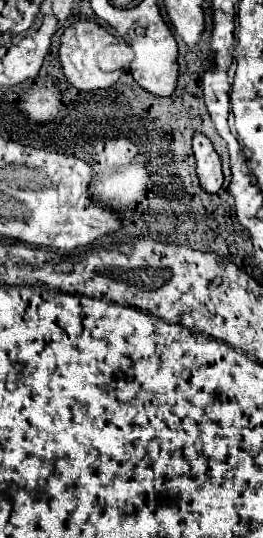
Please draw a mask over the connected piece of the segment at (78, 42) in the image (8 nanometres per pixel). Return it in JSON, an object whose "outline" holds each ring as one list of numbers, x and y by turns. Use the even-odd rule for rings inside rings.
{"outline":[[78,20,70,24,62,34,62,46,60,46,60,60,62,70,70,84,74,84,78,90,100,90,111,87,120,78,120,54,118,54,120,42,116,36,112,36,106,28,88,22]]}

